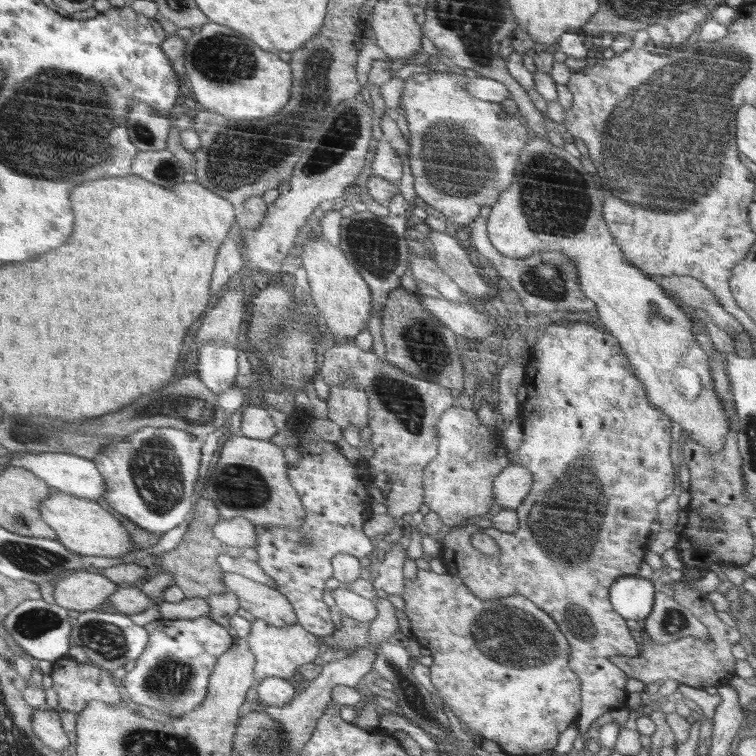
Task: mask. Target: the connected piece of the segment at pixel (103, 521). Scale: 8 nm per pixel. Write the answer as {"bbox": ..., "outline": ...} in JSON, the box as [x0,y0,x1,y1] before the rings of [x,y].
{"bbox":[41,491,139,557],"outline":[[[58,491],[42,503],[41,509],[46,522],[57,530],[59,540],[78,554],[121,557],[139,550],[134,547],[122,523],[110,512],[100,508],[96,501]]]}

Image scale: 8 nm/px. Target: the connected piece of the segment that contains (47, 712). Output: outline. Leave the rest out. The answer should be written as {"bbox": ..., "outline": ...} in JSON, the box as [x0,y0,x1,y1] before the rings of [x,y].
{"bbox":[34,709,70,751],"outline":[[[39,709],[34,718],[34,729],[50,748],[66,751],[70,746],[70,738],[62,726],[60,713],[61,709]]]}

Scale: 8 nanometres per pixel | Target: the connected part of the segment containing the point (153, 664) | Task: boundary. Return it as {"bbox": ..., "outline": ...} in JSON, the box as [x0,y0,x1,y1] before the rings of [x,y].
{"bbox":[124,617,236,719],"outline":[[[210,617],[195,619],[157,619],[144,626],[149,641],[136,666],[124,676],[128,703],[132,707],[146,706],[166,713],[166,719],[192,713],[209,695],[209,678],[216,668],[218,657],[232,648],[236,641],[229,628]]]}

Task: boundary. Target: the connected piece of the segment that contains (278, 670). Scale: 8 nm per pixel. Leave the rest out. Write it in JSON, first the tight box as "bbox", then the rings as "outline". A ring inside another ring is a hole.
{"bbox":[245,619,320,704],"outline":[[[255,619],[251,622],[250,632],[246,636],[249,649],[255,654],[255,682],[252,688],[248,690],[245,701],[254,704],[258,703],[258,694],[256,688],[260,686],[260,682],[264,678],[278,677],[288,680],[288,676],[292,676],[302,664],[312,662],[318,652],[320,652],[320,637],[310,634],[305,627],[298,622],[277,627],[262,619]]]}

